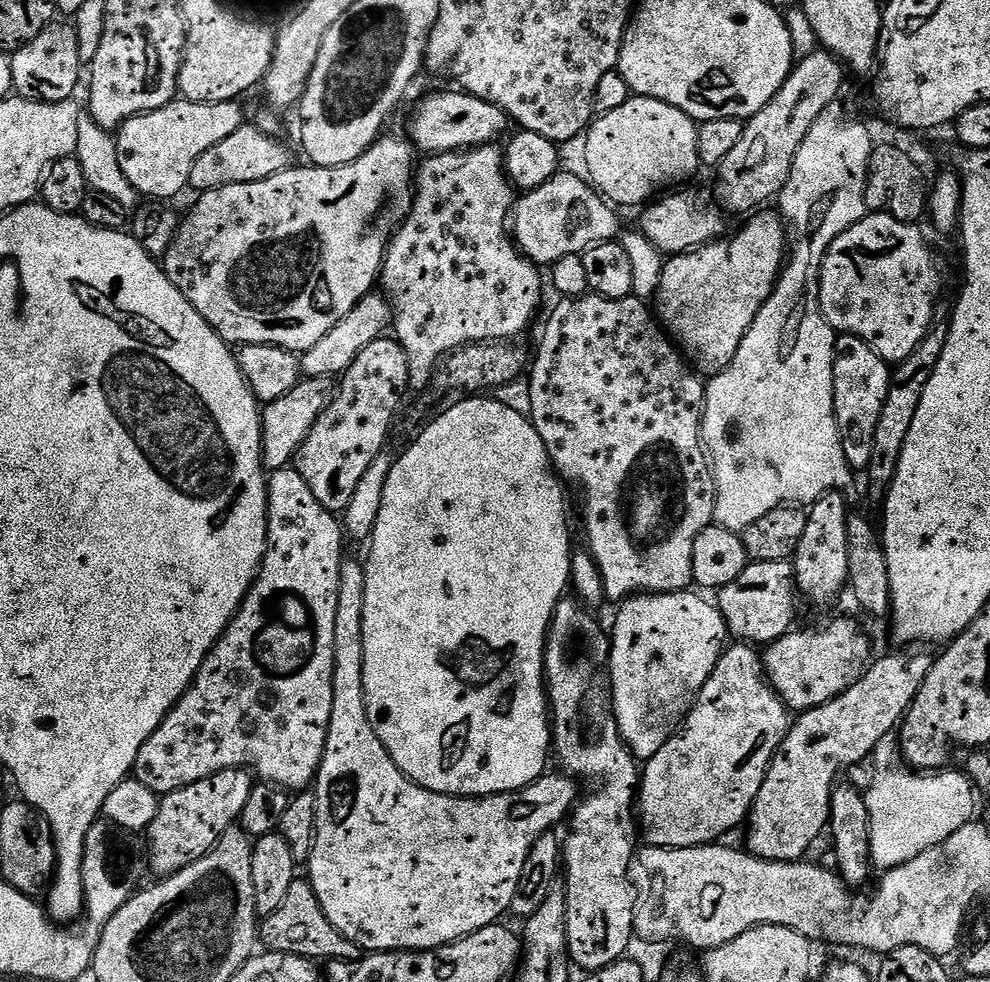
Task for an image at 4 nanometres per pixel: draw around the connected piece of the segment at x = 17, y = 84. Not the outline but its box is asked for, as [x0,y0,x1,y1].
[11,22,80,104]

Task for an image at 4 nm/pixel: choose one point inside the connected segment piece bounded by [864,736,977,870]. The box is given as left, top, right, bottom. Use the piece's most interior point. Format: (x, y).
(909, 815)

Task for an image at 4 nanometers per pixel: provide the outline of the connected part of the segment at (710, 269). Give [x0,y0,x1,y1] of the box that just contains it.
[658,210,786,377]

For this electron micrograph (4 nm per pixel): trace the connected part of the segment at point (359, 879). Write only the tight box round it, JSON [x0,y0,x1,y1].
[306,559,578,953]

